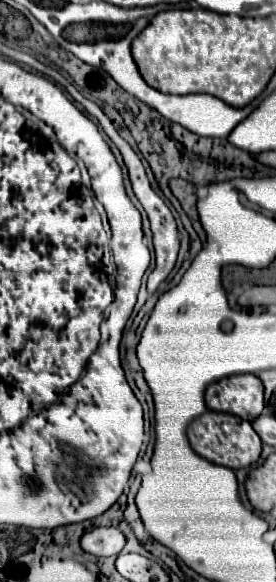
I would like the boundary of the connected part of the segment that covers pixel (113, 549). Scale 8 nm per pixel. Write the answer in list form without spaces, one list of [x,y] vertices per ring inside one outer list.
[[[93,528],[81,536],[81,548],[93,556],[117,556],[125,546],[125,536],[117,528]]]

